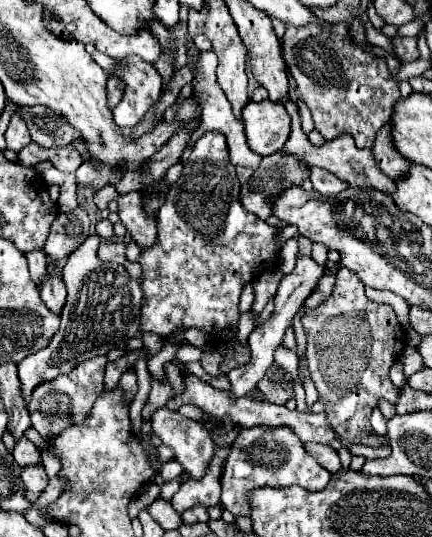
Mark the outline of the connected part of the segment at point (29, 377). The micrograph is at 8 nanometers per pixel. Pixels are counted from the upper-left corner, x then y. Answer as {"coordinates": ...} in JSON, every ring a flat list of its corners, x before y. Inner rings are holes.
{"coordinates":[[91,235,73,255,69,255,61,271,61,279,67,287,67,301,59,315,61,327,45,349,27,355,17,365,25,403,39,383,69,373,81,361,105,355,111,349,121,349,127,345,129,339,137,337,143,297,141,285,129,277,123,265,101,261,97,257,99,243,101,239,97,235]]}

